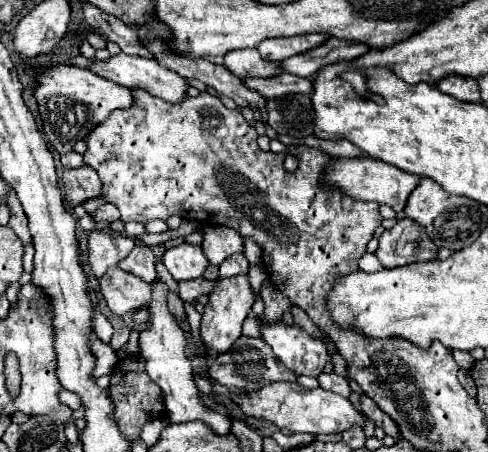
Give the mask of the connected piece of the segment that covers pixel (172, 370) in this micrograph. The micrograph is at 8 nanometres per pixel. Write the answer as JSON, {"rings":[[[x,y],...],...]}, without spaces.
{"rings":[[[156,282],[152,286],[152,302],[148,306],[152,310],[152,326],[148,330],[140,332],[140,354],[146,362],[146,374],[152,378],[152,382],[156,382],[160,386],[160,390],[164,394],[164,404],[166,404],[166,412],[168,412],[170,422],[200,420],[200,422],[208,424],[212,428],[212,432],[230,434],[232,420],[226,414],[218,414],[218,412],[210,410],[200,398],[200,390],[194,382],[192,364],[184,352],[186,350],[186,334],[178,326],[174,316],[168,312],[166,294],[168,294],[168,286],[164,282]]]}

